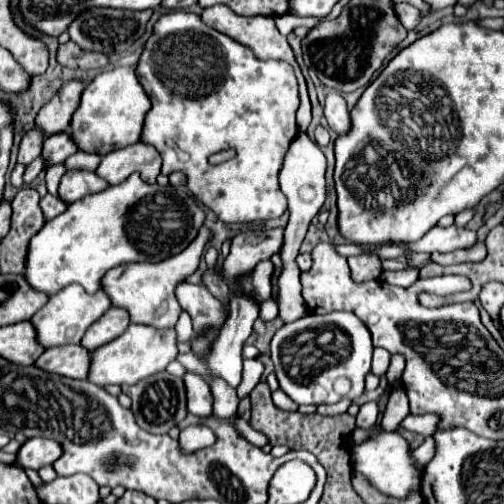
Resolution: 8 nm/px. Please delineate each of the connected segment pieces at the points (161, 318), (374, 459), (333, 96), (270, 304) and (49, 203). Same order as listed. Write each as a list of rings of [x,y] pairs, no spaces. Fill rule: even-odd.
[[[203,226],[199,236],[177,256],[171,256],[163,262],[135,262],[135,264],[129,262],[127,266],[117,266],[115,270],[109,270],[105,274],[103,290],[111,296],[113,306],[121,306],[129,310],[131,322],[149,324],[159,330],[173,328],[181,314],[181,306],[175,298],[175,288],[199,268],[201,254],[209,240],[211,240],[211,230]]]
[[[373,428],[377,434],[373,434],[371,440],[367,440],[361,446],[351,448],[351,464],[357,472],[367,476],[371,484],[381,490],[387,496],[405,498],[413,490],[421,490],[421,468],[415,466],[409,444],[405,438],[401,438],[397,432],[379,432],[379,428]]]
[[[339,92],[327,94],[323,112],[325,112],[325,118],[327,118],[331,130],[335,130],[337,134],[345,134],[349,130],[349,126],[351,126],[349,110],[347,110],[347,104]]]
[[[269,298],[269,300],[261,302],[261,318],[263,320],[273,320],[277,316],[277,312],[279,312],[279,308],[277,308],[275,298]]]
[[[47,194],[45,198],[41,198],[41,210],[43,210],[45,218],[47,218],[47,220],[51,220],[51,218],[59,216],[61,212],[65,212],[65,210],[67,210],[67,204],[65,204],[59,196]]]

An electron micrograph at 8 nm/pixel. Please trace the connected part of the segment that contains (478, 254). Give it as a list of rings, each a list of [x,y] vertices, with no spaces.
[[[477,242],[475,246],[467,250],[455,250],[447,254],[431,254],[431,260],[437,264],[461,264],[461,262],[481,262],[485,258],[487,250],[483,242]]]

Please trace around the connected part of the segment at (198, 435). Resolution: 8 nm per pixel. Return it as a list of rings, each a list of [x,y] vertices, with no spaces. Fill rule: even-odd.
[[[199,424],[199,426],[189,426],[181,430],[179,448],[183,450],[183,454],[193,454],[195,450],[203,450],[213,444],[215,444],[215,432],[209,426]]]

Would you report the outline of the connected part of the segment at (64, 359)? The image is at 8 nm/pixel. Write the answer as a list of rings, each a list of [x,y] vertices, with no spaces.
[[[79,344],[71,346],[55,346],[51,350],[45,350],[37,362],[41,370],[61,374],[67,378],[79,378],[85,380],[91,366],[91,350]]]

